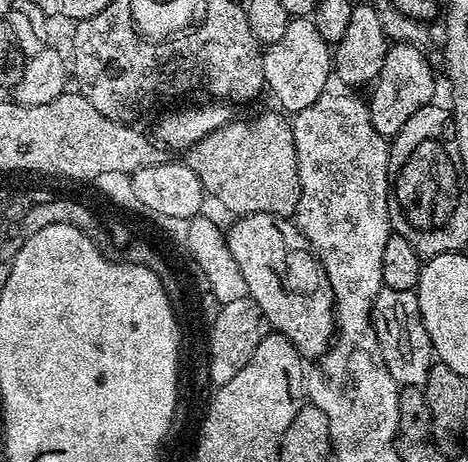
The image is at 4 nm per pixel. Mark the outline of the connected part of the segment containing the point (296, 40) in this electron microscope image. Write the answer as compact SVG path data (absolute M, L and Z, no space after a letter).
M291 18L288 22L288 30L284 30L284 35L276 42L265 45L262 53L262 65L264 66L264 78L268 92L278 99L277 107L286 114L297 114L316 98L320 98L323 92L327 91L329 80L332 80L332 48L320 38L320 30L316 30L313 19Z

